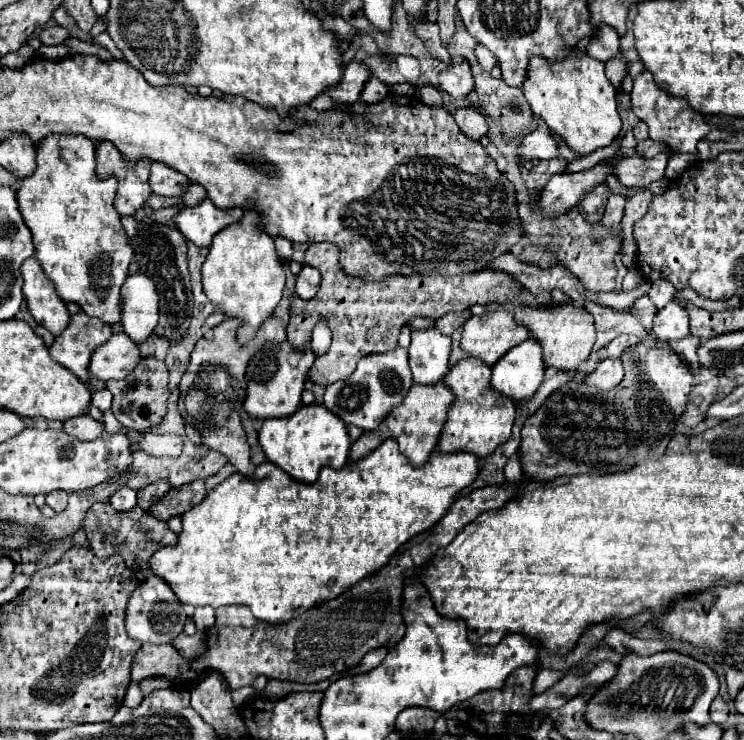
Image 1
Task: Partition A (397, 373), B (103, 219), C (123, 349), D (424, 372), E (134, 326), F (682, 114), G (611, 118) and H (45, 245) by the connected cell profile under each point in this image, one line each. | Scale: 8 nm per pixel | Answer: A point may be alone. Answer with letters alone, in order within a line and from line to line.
A
B H
C
D
E
F
G

